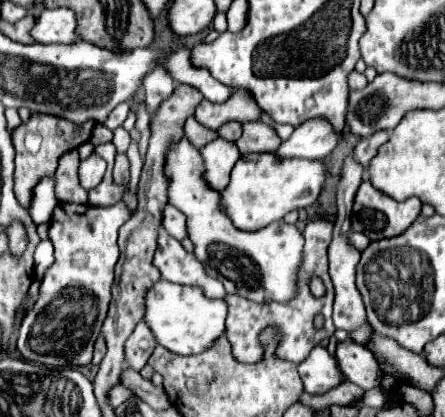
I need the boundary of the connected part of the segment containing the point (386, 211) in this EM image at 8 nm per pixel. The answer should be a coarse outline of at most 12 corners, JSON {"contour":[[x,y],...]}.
{"contour":[[368,178],[354,198],[352,230],[392,238],[420,216],[416,196],[396,202]]}

